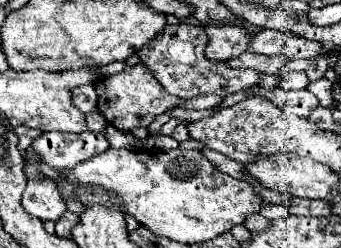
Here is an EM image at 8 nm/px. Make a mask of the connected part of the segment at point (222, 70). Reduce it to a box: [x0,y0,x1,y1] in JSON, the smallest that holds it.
[138,23,260,99]

